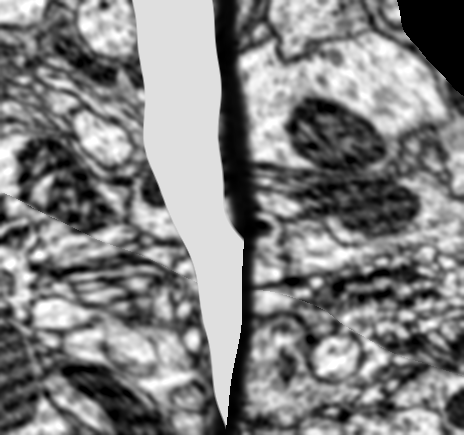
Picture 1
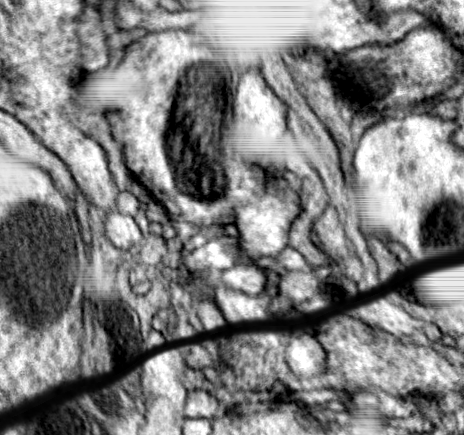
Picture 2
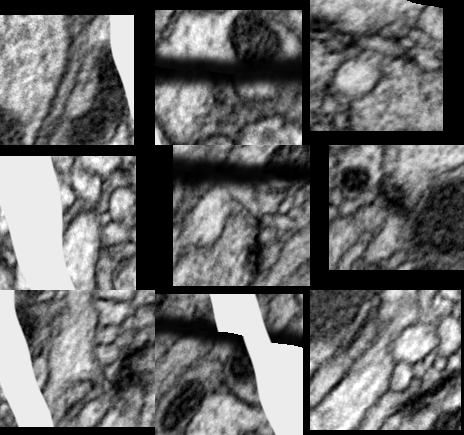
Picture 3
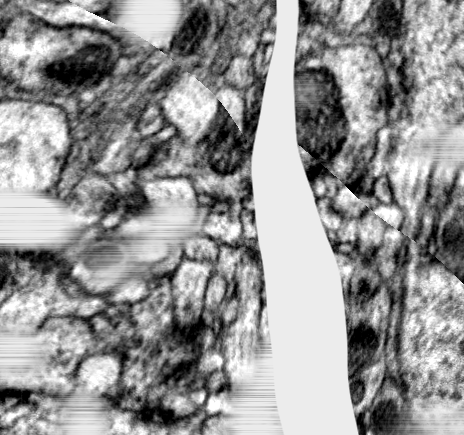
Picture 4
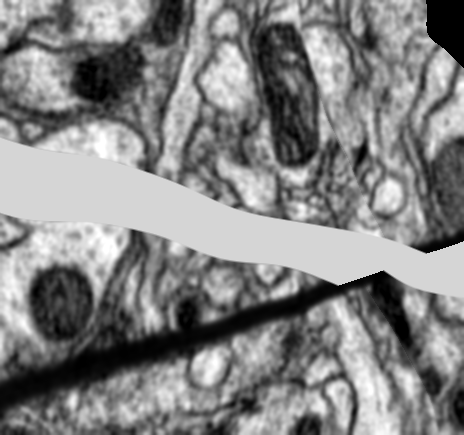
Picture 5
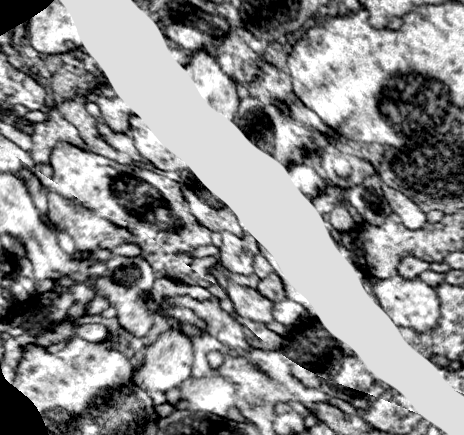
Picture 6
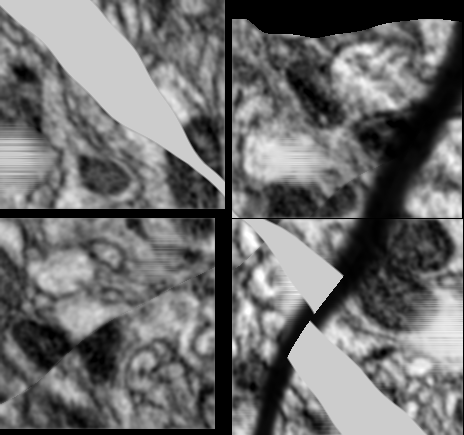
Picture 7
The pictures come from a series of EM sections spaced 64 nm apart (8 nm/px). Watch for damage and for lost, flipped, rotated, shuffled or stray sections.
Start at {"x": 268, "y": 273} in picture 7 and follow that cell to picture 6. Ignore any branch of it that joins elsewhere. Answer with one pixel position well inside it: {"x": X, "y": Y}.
{"x": 237, "y": 257}

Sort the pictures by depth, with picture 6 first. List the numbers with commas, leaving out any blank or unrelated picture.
6, 7, 1, 5, 2, 3, 4

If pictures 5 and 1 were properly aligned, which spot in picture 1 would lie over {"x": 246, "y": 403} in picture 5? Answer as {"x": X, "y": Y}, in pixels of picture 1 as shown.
{"x": 342, "y": 414}

